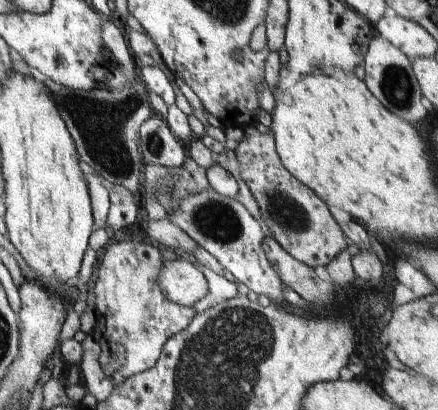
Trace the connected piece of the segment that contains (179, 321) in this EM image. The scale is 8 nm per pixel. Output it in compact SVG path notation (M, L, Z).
M137 240L114 242L105 249L99 276L93 288L96 298L96 325L92 337L99 343L99 362L104 373L110 378L114 386L120 385L126 378L153 368L162 354L163 345L178 332L187 328L197 314L196 308L180 305L169 300L158 283L161 267L165 260L161 257L157 246L148 245Z

